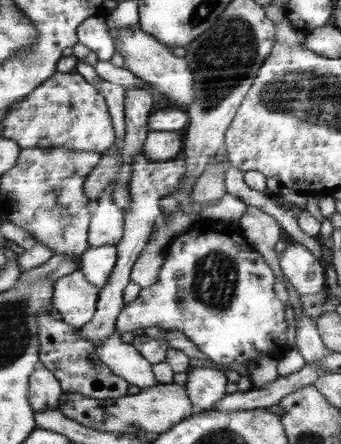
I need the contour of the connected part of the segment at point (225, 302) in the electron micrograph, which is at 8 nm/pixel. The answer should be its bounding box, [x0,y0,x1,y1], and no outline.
[115,220,288,410]

